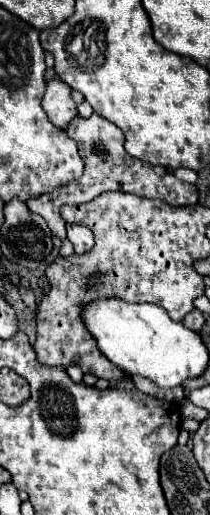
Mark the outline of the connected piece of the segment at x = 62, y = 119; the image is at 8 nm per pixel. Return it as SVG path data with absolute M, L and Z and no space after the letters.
M53 78L47 84L47 92L43 96L43 110L47 112L49 120L59 128L67 128L67 124L77 116L77 104L73 102L71 92L73 90L59 78Z

